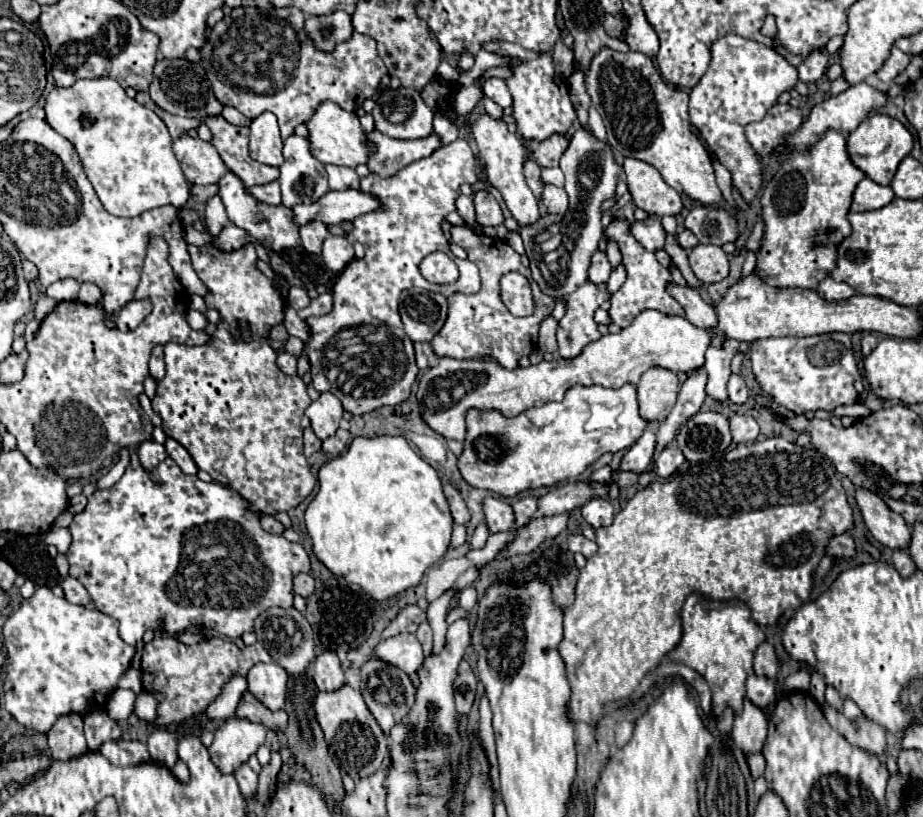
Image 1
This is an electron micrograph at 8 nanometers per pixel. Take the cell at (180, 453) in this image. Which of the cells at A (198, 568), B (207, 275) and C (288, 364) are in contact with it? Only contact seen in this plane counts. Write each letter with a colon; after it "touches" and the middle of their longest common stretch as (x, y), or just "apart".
A: touches (180, 467)
B: touches (186, 450)
C: apart

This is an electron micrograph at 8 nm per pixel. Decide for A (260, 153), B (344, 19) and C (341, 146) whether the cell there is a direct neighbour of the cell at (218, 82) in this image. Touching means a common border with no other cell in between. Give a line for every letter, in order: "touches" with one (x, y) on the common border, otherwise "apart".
A: touches (277, 120)
B: touches (316, 46)
C: touches (330, 101)

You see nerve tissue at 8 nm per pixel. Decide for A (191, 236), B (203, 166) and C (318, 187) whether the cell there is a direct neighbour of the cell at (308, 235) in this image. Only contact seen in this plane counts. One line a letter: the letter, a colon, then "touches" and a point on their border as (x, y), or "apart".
A: apart
B: apart
C: apart

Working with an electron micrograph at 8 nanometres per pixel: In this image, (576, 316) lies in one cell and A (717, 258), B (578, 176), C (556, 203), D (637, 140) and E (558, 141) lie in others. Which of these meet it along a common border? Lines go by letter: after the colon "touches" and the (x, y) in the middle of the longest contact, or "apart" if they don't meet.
A: apart
B: touches (574, 290)
C: apart
D: apart
E: apart

